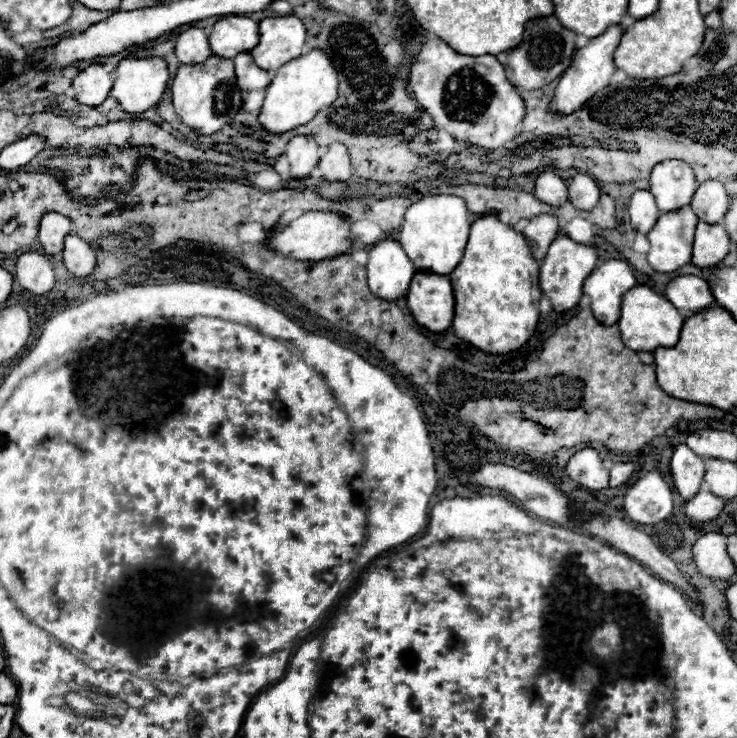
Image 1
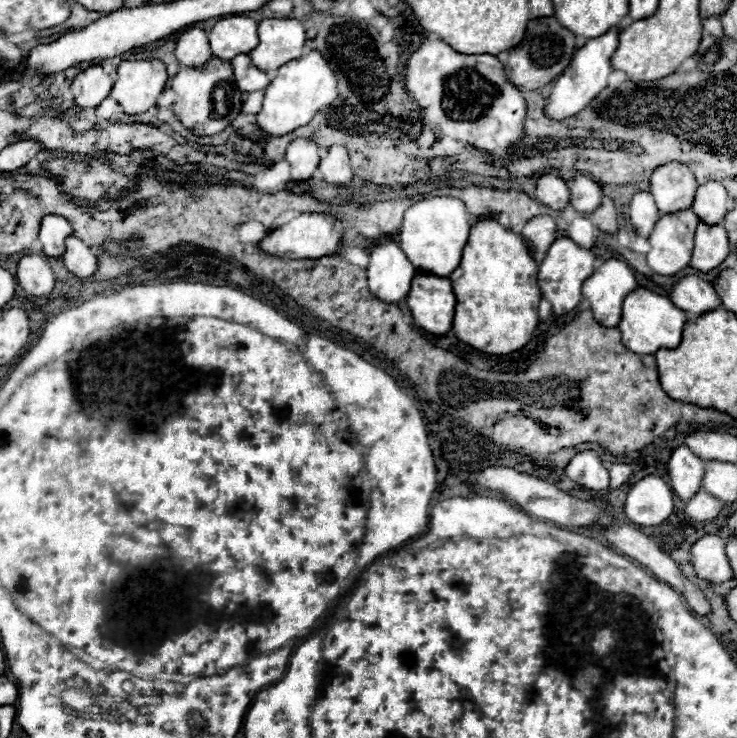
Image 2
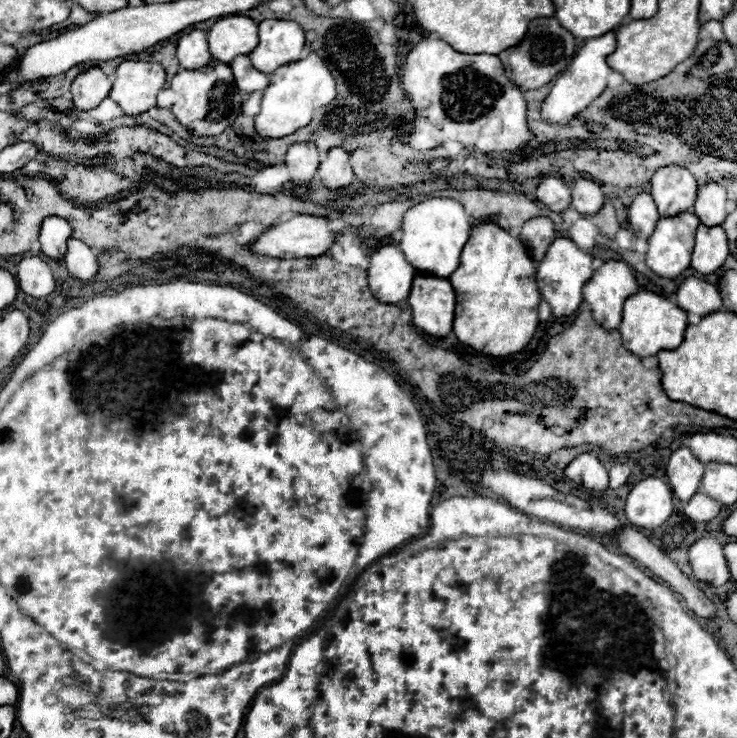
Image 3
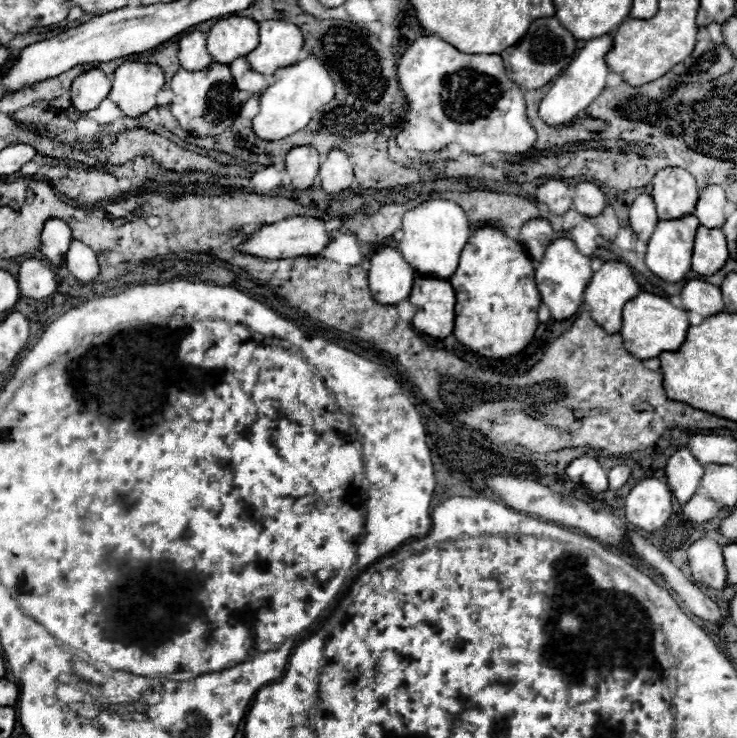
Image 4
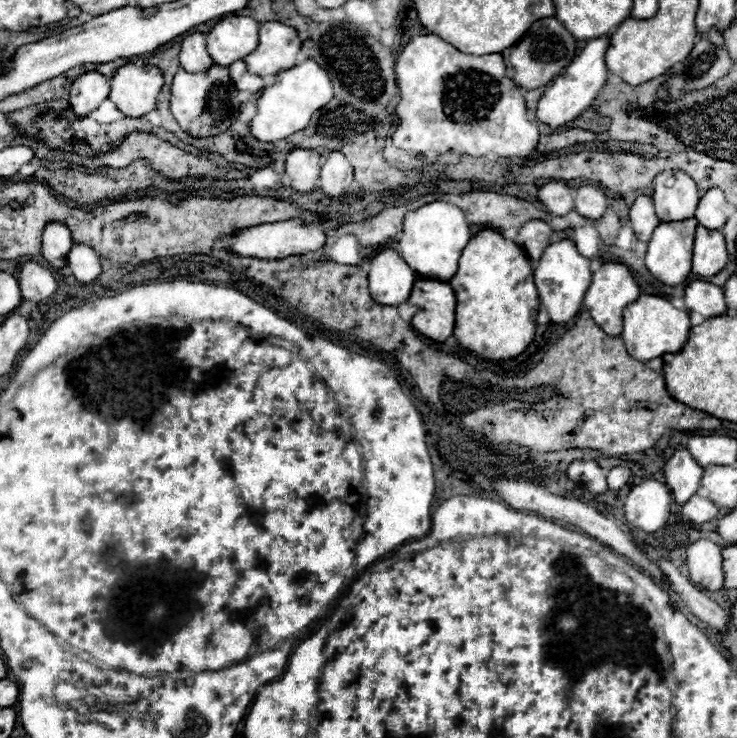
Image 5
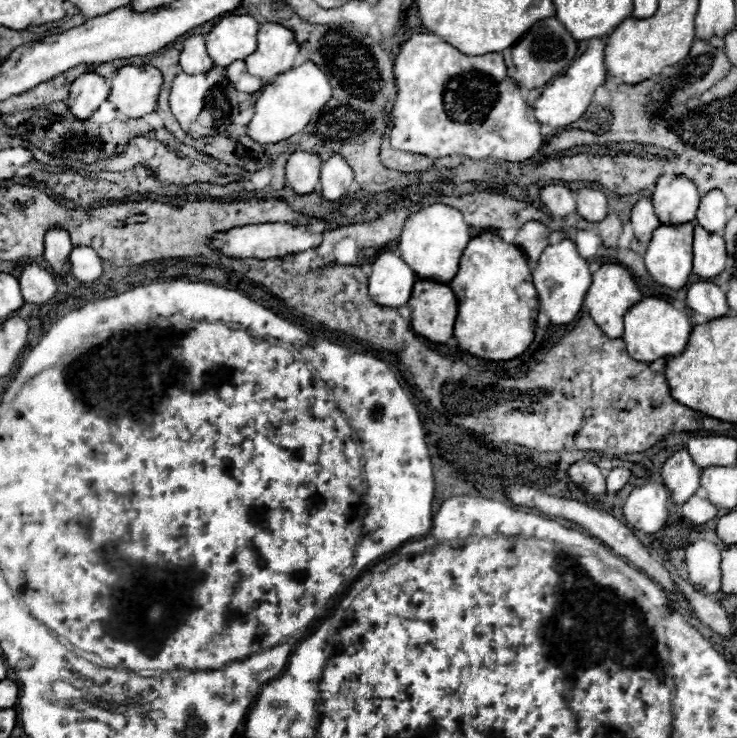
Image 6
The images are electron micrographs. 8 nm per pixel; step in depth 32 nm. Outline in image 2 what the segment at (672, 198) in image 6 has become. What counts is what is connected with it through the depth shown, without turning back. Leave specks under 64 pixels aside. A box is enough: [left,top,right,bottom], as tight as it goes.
[650,162,698,214]

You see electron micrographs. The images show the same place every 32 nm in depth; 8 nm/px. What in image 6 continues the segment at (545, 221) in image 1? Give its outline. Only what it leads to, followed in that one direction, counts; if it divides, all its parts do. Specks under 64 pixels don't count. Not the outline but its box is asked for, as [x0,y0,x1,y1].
[514,220,550,264]

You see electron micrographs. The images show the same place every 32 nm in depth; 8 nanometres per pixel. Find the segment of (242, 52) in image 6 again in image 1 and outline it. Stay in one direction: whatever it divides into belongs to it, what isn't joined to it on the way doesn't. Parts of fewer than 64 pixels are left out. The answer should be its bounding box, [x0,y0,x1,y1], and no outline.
[208,16,258,58]

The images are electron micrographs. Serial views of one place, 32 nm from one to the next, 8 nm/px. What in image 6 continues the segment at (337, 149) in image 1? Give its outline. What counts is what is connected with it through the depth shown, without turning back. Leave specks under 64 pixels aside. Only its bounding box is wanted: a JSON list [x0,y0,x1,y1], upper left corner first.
[320,154,354,200]

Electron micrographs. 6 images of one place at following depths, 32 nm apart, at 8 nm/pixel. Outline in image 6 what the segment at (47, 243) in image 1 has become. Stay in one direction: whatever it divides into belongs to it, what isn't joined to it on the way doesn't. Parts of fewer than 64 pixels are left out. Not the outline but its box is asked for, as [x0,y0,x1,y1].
[44,228,72,276]

